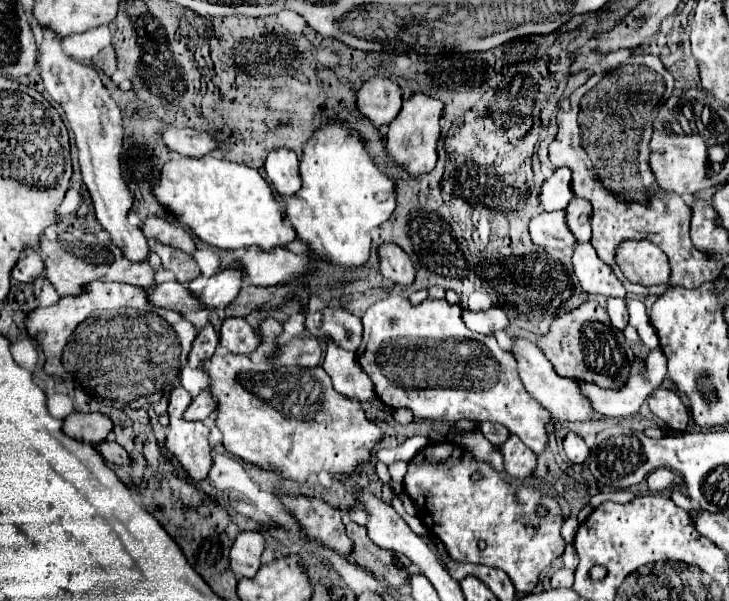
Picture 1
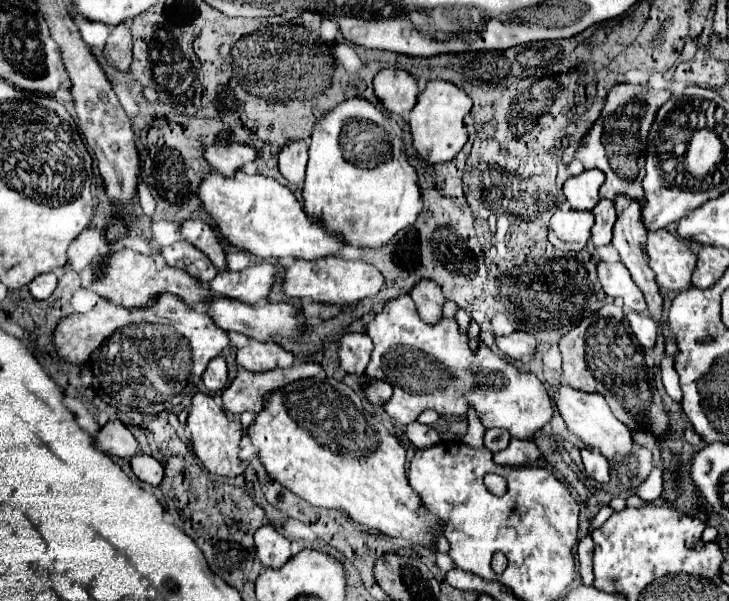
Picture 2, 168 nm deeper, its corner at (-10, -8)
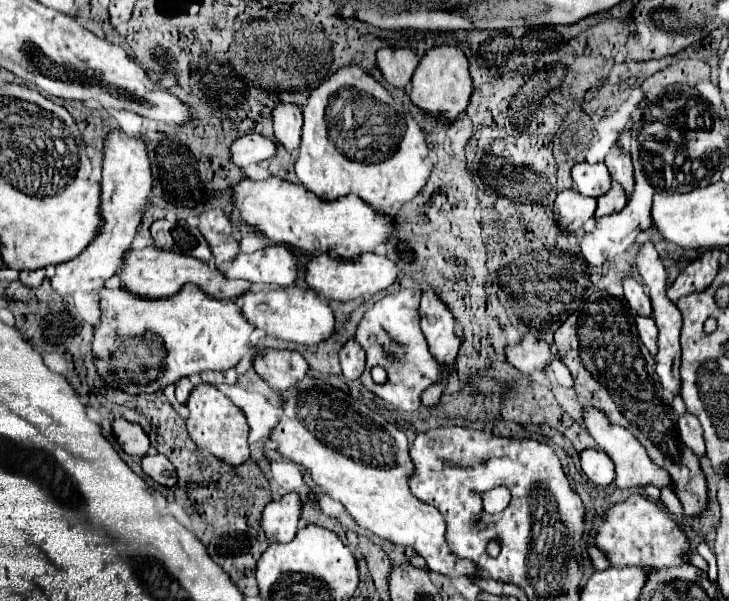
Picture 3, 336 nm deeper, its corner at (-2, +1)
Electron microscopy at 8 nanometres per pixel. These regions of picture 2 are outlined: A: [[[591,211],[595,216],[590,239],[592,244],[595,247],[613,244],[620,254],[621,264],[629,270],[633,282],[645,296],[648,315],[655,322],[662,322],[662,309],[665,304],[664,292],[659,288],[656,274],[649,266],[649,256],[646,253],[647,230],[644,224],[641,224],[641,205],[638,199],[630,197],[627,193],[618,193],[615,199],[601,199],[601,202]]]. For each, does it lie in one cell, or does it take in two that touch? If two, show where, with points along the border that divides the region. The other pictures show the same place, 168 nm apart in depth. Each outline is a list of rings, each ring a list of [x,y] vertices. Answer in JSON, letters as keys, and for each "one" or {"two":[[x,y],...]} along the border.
{"A":{"two":[[615,199],[617,217],[612,228],[611,242]]}}

